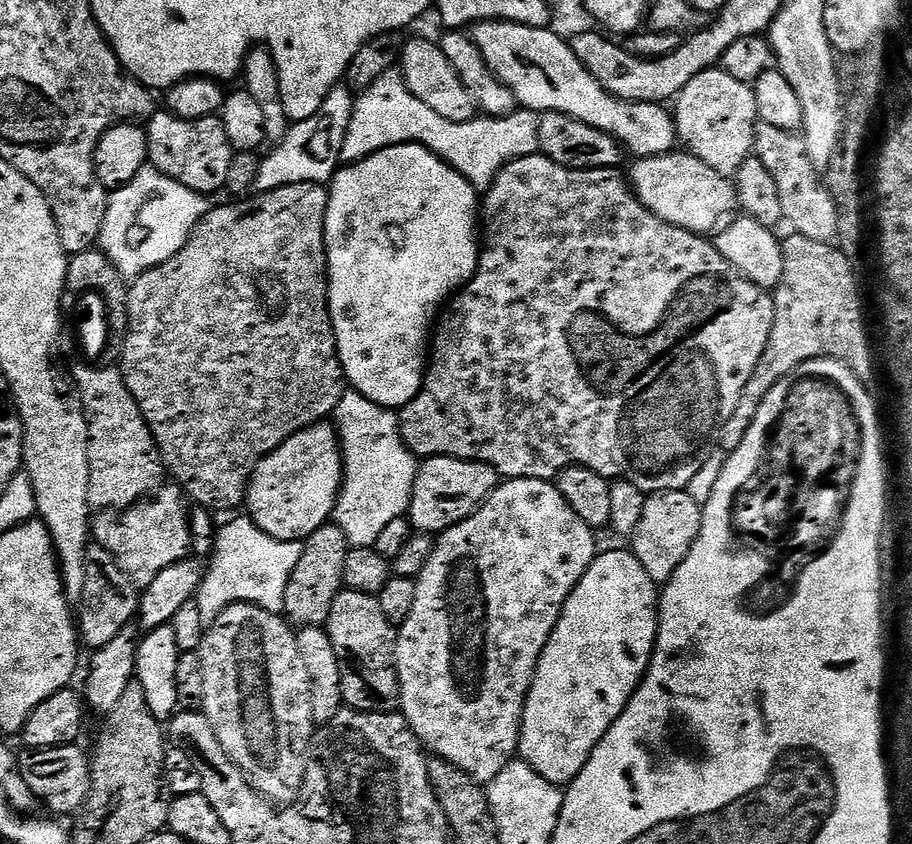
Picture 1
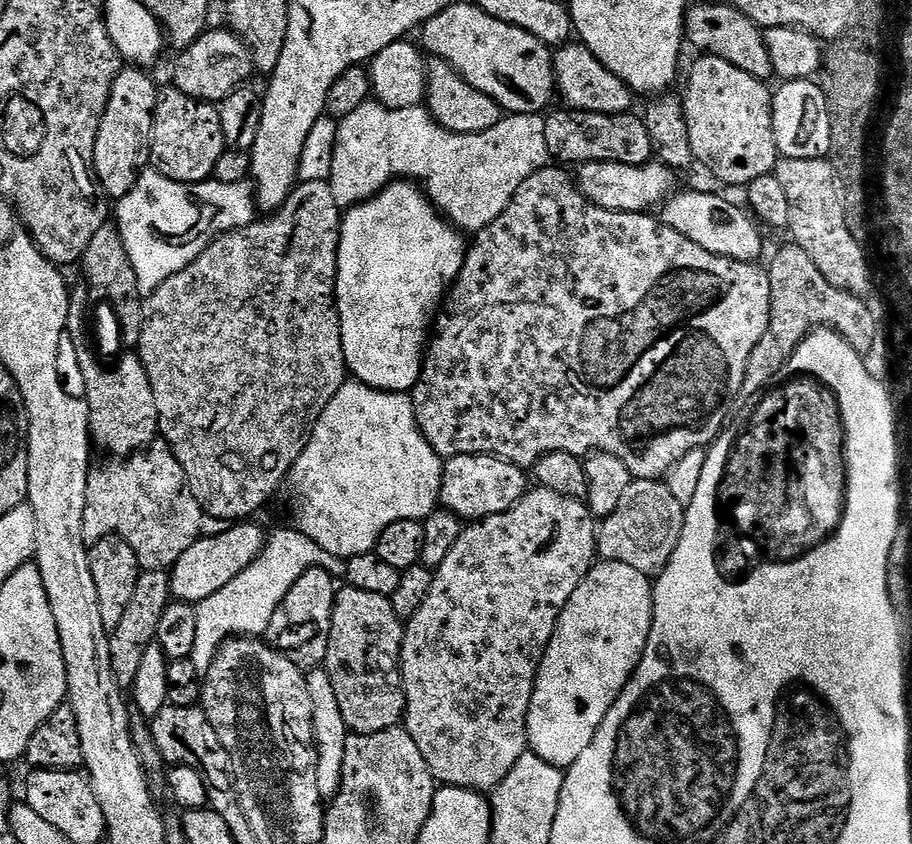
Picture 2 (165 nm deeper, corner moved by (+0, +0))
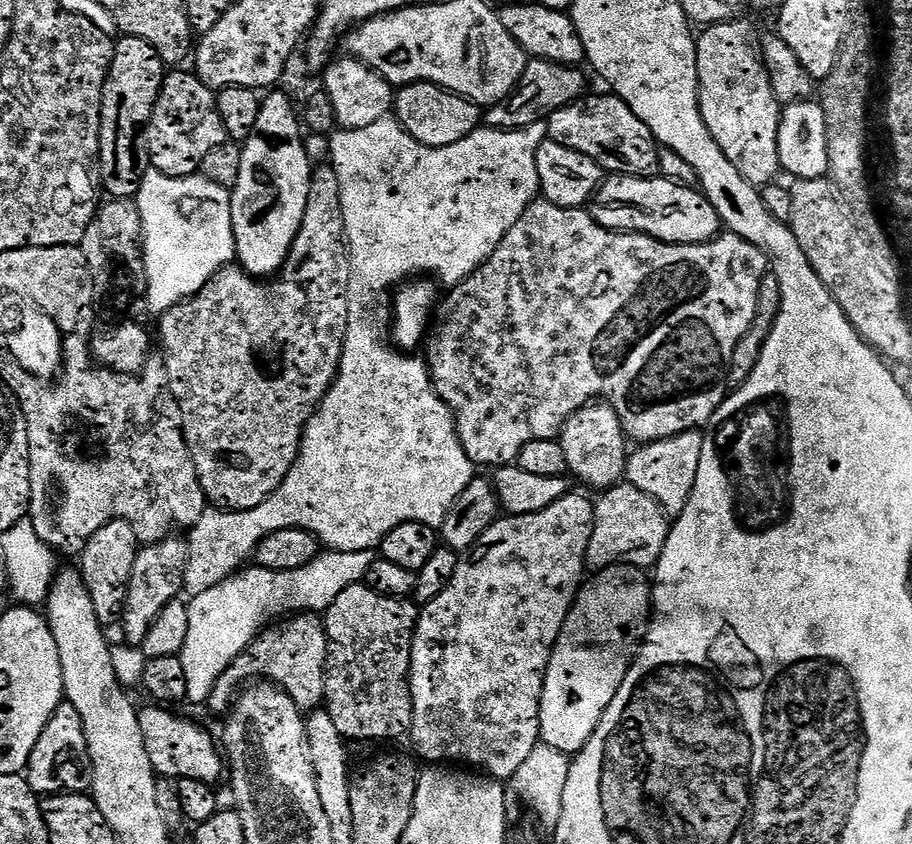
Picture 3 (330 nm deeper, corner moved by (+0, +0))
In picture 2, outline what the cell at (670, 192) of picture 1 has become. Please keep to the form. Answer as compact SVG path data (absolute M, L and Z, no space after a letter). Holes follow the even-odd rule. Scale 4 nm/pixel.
M590 162L579 165L574 179L590 202L615 212L648 212L651 204L663 205L677 191L677 173L659 162L626 166L618 162ZM580 172L580 173L579 173Z

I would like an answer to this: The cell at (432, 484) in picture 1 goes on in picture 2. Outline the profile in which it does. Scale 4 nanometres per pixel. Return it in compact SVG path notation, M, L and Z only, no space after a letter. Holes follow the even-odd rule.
M482 454L449 456L444 460L440 504L443 511L453 512L461 521L475 522L510 510L523 498L529 488L529 473L517 464L511 464L509 460L503 460L501 456Z

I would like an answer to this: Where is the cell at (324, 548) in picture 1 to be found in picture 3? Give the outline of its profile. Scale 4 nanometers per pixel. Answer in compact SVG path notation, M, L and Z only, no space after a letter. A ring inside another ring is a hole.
M296 614L280 623L265 627L252 641L252 645L242 650L238 658L234 658L234 662L224 671L222 678L214 682L214 690L210 690L206 698L210 711L227 713L241 689L257 678L271 682L286 694L290 694L292 701L302 710L316 710L323 705L328 653L328 635L323 619L316 614Z

